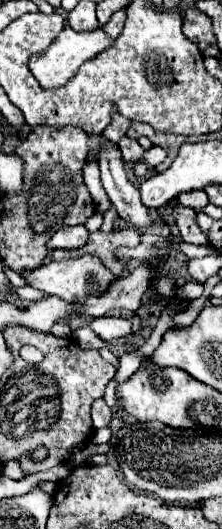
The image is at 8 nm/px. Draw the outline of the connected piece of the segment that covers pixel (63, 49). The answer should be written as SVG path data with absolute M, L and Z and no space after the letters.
M66 26L62 30L62 34L50 44L48 50L44 50L42 54L36 54L36 56L30 58L28 68L36 76L36 80L40 82L42 88L58 88L62 84L66 84L76 74L80 64L84 64L86 60L94 58L96 54L108 50L110 46L114 46L114 40L102 28L86 30L86 32L76 32L70 26Z

